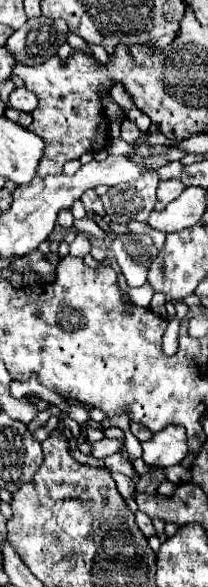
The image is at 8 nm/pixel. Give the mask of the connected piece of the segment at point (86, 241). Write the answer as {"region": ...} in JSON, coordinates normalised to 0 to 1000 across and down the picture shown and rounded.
{"region":[[[375,397],[356,414],[337,417],[337,434],[356,438],[413,438],[442,424],[442,414],[433,414],[433,404],[413,397]]]}

